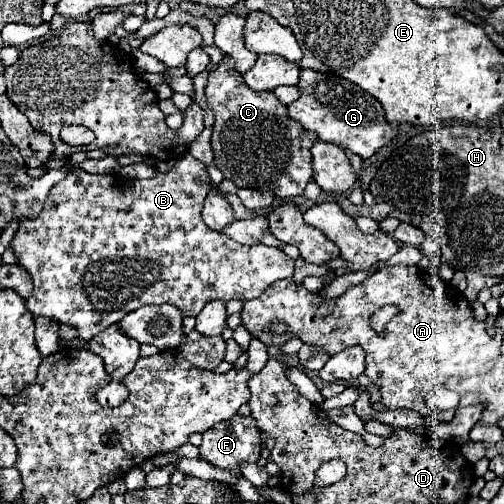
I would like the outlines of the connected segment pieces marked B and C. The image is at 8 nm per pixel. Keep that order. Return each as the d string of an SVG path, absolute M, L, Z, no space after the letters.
M189 153L183 155L181 159L177 159L175 167L169 173L157 173L157 177L153 177L153 179L125 179L121 175L91 175L91 173L85 173L83 169L71 171L63 181L59 181L49 191L41 217L35 217L33 221L19 221L19 231L17 231L17 235L13 239L13 245L11 245L11 249L19 257L19 265L25 271L29 271L31 277L33 277L35 289L33 289L33 297L29 297L29 301L25 301L27 309L35 317L43 315L43 317L57 319L59 323L73 325L77 329L77 333L79 333L81 339L91 341L99 331L107 329L109 325L115 325L117 321L121 321L121 317L125 317L127 313L139 309L143 305L171 303L171 305L175 305L183 313L183 317L197 317L201 313L201 309L205 307L205 303L209 303L209 301L215 301L215 299L221 299L221 301L231 301L231 299L247 301L247 299L255 299L271 283L275 283L275 281L279 281L283 277L291 277L293 271L295 271L293 259L287 257L281 249L267 247L263 243L257 243L257 245L247 247L247 245L241 245L241 243L225 237L219 231L211 231L203 223L201 209L203 209L203 201L205 201L209 189L211 189L211 179L209 179L207 167L201 161L197 161L195 157L191 157Z
M227 55L209 71L205 97L207 107L215 113L211 137L215 165L225 179L231 179L237 187L273 191L281 199L303 195L305 185L313 181L311 147L317 141L317 133L297 125L287 115L287 105L271 91L249 89Z

